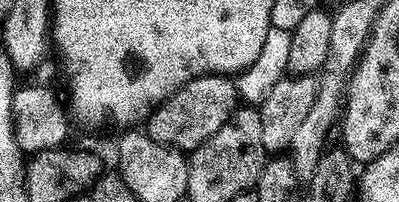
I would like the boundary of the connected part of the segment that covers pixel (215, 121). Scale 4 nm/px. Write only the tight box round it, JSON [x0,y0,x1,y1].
[146,75,238,154]

